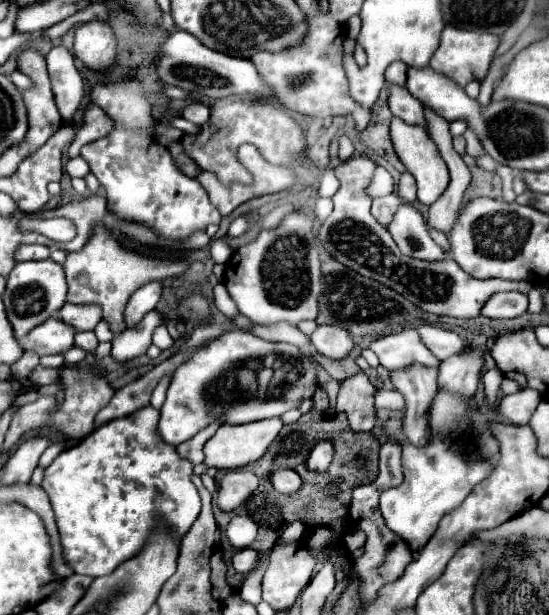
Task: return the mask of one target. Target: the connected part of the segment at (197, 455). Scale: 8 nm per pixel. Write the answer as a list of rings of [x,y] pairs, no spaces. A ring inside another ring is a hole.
[[[213,420],[211,424],[207,424],[207,428],[199,430],[191,440],[183,442],[177,446],[177,454],[181,454],[183,458],[187,460],[193,460],[195,464],[197,462],[203,462],[203,444],[215,434],[215,430],[221,426],[221,420]]]

